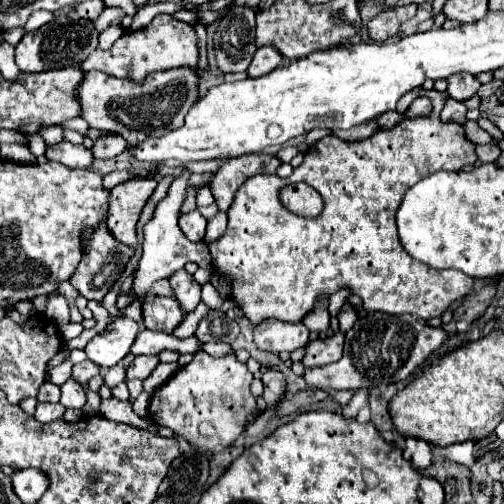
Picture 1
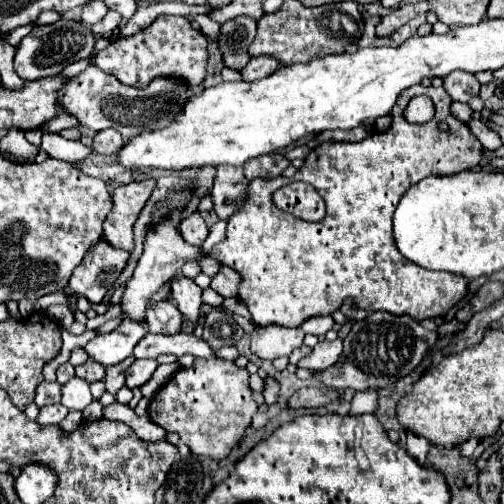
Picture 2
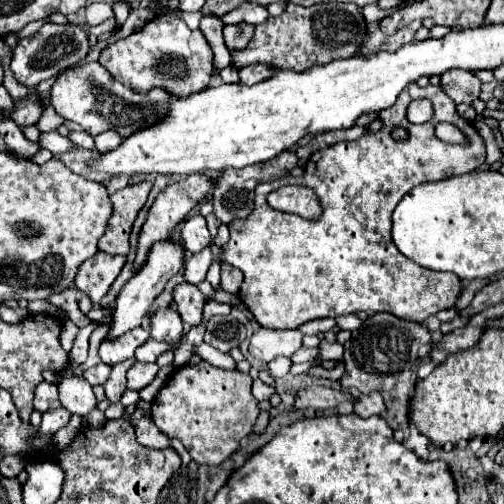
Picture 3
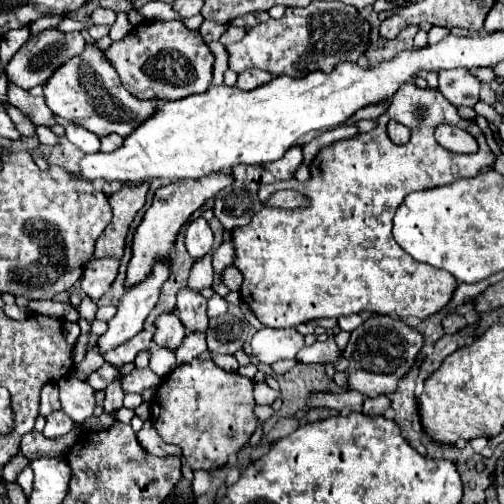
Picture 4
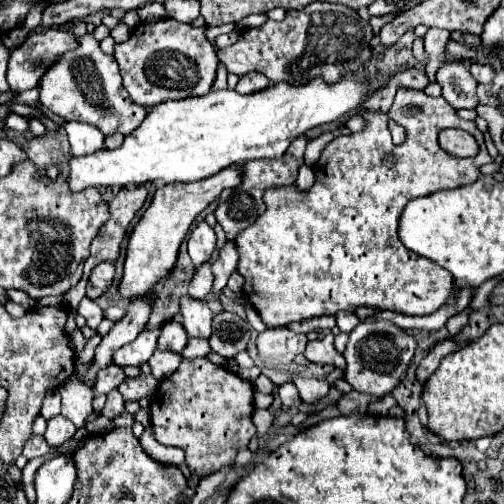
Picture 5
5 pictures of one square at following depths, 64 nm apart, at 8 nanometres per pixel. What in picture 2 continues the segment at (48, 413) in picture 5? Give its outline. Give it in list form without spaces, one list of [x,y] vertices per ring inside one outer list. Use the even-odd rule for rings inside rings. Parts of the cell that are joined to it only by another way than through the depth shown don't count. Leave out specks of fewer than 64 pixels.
[[[42,382],[36,390],[36,398],[34,402],[38,406],[46,406],[46,404],[60,404],[60,384],[58,382]]]

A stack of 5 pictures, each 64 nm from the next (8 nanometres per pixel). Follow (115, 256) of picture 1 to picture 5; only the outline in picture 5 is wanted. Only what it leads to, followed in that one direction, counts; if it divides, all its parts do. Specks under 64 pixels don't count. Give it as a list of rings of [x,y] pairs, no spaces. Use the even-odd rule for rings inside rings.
[[[102,262],[96,268],[92,268],[92,276],[88,278],[88,286],[86,286],[86,296],[96,300],[98,296],[102,296],[110,284],[114,280],[114,264],[112,262]]]

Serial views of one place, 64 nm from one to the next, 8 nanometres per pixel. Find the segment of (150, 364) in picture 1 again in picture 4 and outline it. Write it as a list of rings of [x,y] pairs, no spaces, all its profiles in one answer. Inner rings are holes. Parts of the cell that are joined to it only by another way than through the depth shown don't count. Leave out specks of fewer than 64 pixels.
[[[134,368],[128,376],[124,376],[122,388],[124,388],[124,392],[142,394],[142,390],[152,388],[158,382],[160,382],[160,376],[156,372],[152,372],[150,368]]]

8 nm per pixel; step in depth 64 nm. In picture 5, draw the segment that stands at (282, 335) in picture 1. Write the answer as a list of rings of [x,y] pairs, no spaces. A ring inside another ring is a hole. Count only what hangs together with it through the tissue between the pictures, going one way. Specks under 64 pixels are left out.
[[[268,328],[256,338],[258,356],[274,368],[292,364],[292,360],[304,352],[306,344],[306,336],[290,328]]]

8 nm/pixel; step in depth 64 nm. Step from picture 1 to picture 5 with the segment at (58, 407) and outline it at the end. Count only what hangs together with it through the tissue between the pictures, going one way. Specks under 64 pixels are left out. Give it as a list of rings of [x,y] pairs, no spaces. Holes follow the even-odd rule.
[[[54,416],[48,420],[48,428],[46,428],[46,434],[44,438],[48,440],[48,444],[52,446],[58,446],[62,442],[66,442],[68,438],[72,438],[76,432],[76,426],[64,418],[64,416]]]

